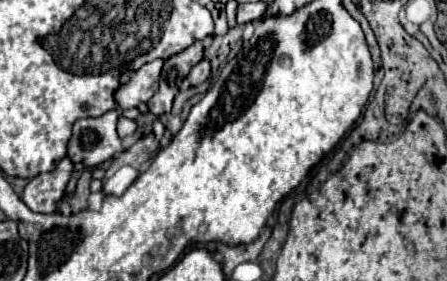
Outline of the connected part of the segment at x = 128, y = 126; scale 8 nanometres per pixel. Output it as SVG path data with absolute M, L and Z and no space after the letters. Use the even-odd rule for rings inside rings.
M119 117L119 123L117 123L117 133L119 137L127 137L127 135L133 135L137 129L137 123L133 119L127 119L127 117Z

